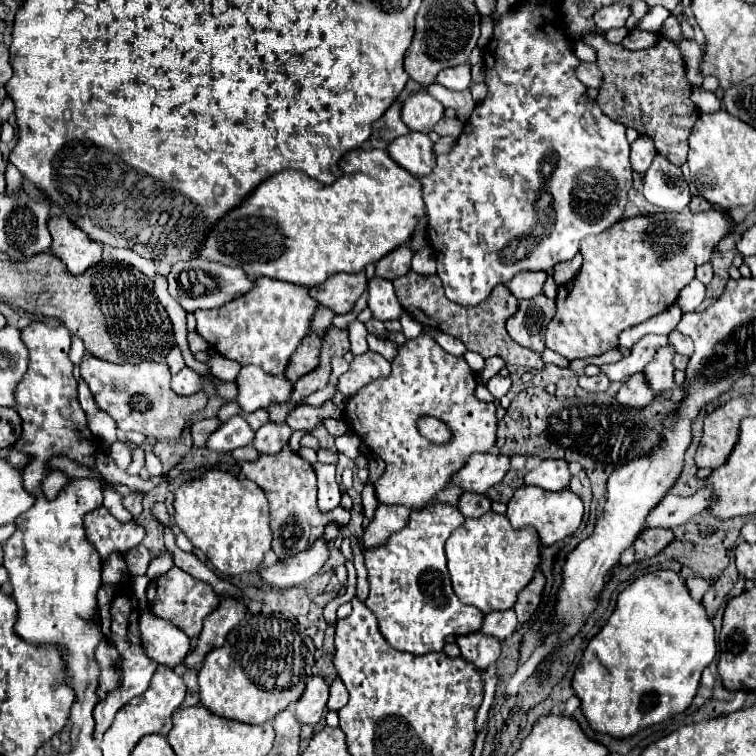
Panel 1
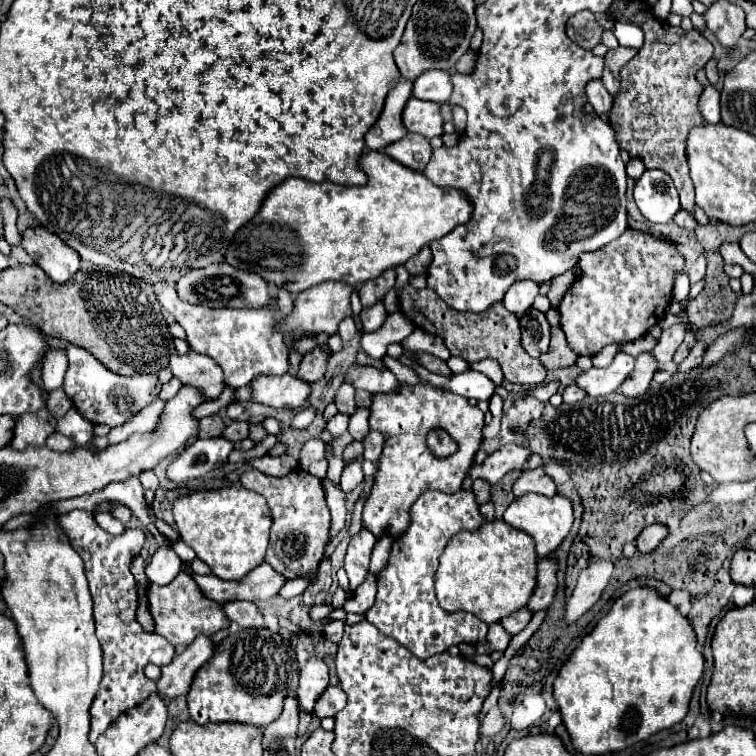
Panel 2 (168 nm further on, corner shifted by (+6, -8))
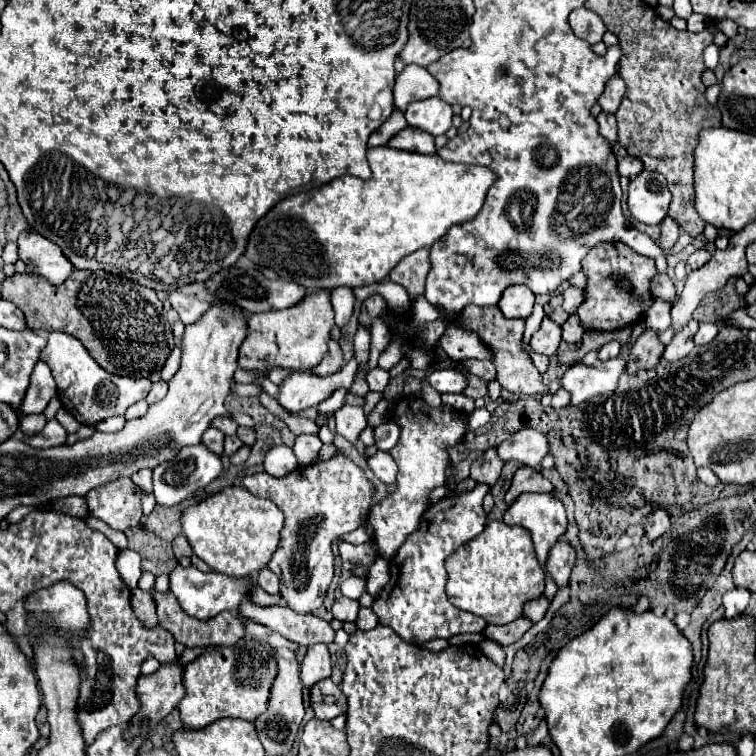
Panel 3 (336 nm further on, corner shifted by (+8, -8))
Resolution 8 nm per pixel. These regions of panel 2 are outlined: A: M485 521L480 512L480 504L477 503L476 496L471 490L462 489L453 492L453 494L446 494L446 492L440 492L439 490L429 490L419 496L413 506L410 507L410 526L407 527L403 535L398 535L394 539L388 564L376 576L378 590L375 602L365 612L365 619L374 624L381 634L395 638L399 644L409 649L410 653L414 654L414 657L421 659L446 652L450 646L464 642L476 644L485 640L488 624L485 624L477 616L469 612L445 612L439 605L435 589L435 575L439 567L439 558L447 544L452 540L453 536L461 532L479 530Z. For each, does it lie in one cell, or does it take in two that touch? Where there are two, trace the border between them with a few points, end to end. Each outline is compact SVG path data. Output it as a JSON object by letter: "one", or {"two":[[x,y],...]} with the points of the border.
{"A":"one"}

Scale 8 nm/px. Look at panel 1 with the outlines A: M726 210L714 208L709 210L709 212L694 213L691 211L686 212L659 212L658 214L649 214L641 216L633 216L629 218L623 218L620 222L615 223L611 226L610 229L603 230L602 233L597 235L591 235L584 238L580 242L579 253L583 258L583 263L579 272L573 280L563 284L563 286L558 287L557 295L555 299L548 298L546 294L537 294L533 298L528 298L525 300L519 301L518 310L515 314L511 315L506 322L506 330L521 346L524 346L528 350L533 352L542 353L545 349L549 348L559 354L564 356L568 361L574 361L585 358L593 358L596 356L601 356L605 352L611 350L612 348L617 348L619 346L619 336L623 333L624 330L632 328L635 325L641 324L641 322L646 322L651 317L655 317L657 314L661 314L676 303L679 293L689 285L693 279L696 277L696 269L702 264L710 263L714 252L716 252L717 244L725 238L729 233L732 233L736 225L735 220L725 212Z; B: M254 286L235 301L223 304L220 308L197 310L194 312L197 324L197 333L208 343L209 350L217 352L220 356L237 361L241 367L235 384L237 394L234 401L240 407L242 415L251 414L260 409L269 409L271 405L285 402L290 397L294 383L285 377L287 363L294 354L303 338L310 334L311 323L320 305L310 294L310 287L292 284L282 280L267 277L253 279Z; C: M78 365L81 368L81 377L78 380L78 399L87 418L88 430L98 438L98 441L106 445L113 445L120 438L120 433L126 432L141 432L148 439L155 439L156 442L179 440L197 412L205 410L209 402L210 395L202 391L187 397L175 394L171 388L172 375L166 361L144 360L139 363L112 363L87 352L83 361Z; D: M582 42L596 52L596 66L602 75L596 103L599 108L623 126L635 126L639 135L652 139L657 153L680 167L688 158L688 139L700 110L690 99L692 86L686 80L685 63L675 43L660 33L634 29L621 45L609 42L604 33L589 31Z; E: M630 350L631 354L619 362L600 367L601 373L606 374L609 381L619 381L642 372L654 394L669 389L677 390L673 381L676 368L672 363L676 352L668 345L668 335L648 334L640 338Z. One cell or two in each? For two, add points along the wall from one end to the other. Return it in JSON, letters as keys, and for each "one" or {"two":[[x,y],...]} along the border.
{"A":{"two":[[554,299],[555,312],[545,325],[543,333],[546,347]]},"B":{"two":[[241,367],[253,364],[258,365],[269,374],[277,375],[280,373],[283,375]]},"C":{"two":[[80,379],[86,383],[94,402],[116,423],[119,433]]},"D":{"two":[[660,37],[654,45],[642,49],[628,49],[621,45]]},"E":{"two":[[667,345],[660,346],[655,351],[654,355],[642,368],[642,371]]}}

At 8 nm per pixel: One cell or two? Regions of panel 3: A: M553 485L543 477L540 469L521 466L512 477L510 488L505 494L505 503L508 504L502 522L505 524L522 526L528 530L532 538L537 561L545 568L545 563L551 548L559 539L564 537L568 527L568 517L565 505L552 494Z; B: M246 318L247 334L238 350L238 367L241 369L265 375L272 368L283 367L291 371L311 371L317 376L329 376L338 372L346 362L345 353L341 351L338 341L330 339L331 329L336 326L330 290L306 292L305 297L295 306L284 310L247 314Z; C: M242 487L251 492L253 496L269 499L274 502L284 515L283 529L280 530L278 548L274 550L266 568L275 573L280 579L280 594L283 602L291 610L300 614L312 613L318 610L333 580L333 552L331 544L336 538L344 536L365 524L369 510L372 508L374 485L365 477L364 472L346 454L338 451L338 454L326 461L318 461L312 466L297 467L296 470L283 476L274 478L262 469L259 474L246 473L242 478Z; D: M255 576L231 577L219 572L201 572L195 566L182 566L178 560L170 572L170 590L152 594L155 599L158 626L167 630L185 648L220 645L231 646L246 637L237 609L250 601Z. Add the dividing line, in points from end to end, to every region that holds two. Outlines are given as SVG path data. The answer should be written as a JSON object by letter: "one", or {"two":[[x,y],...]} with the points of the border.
{"A":{"two":[[551,493],[523,492],[508,505]]},"B":{"two":[[330,339],[327,342],[327,348],[323,357],[311,370]]},"C":"one","D":{"two":[[170,589],[178,604],[185,611],[199,619],[210,617],[226,610],[235,611]]}}

